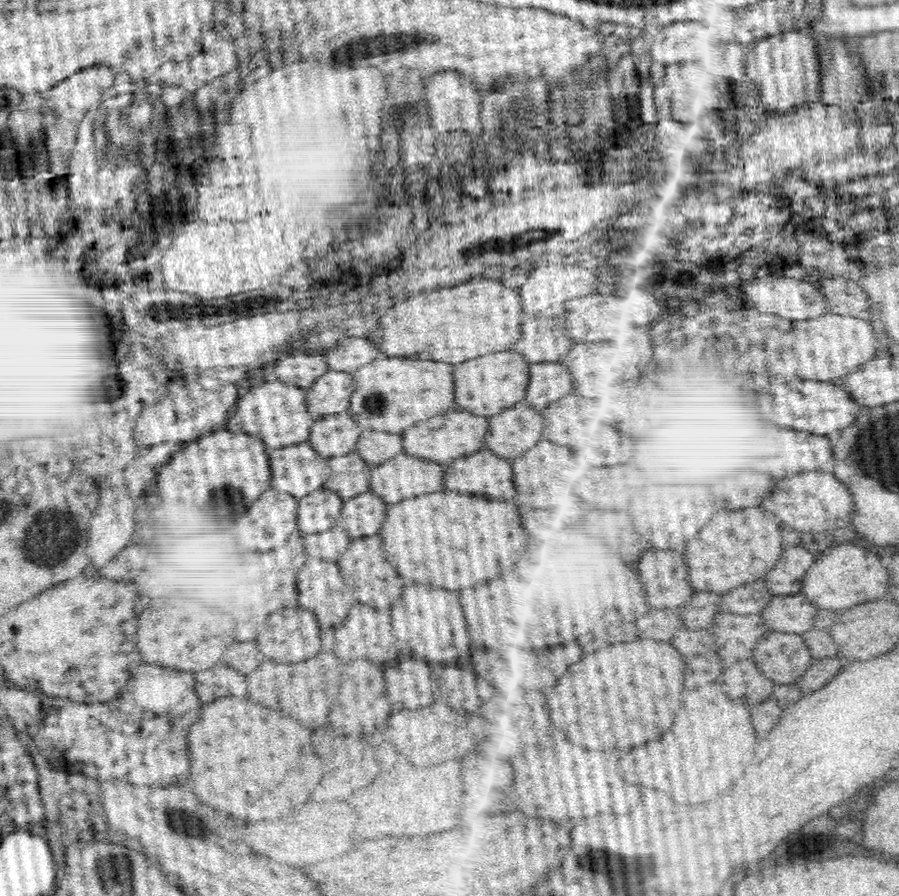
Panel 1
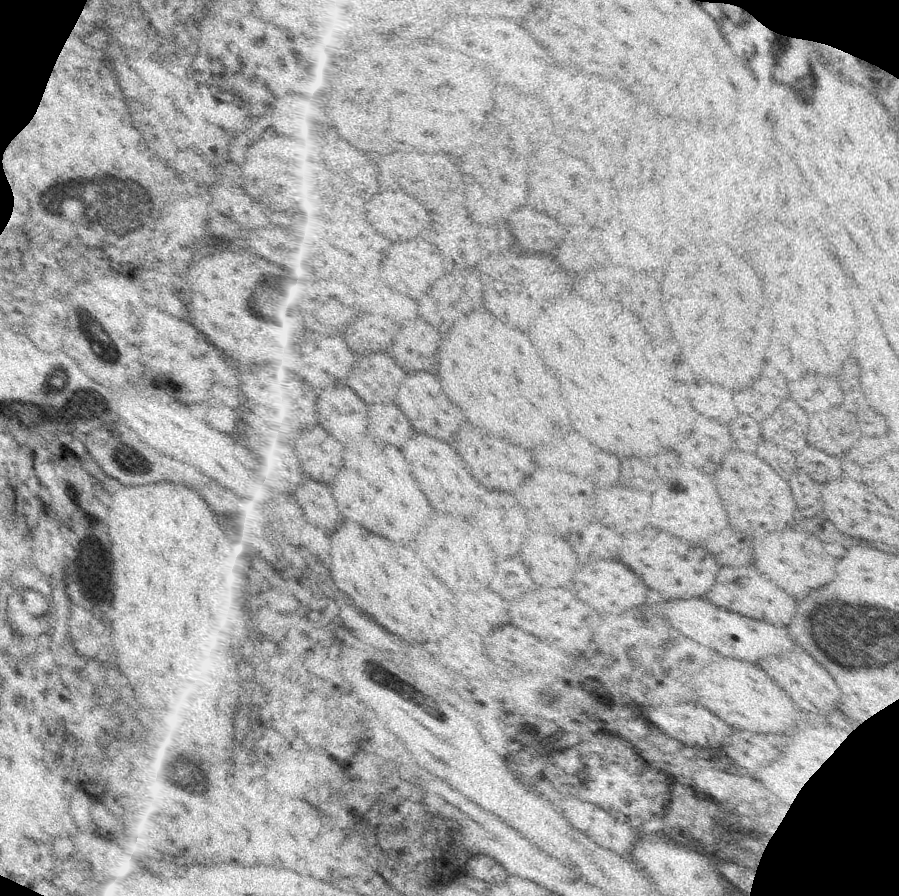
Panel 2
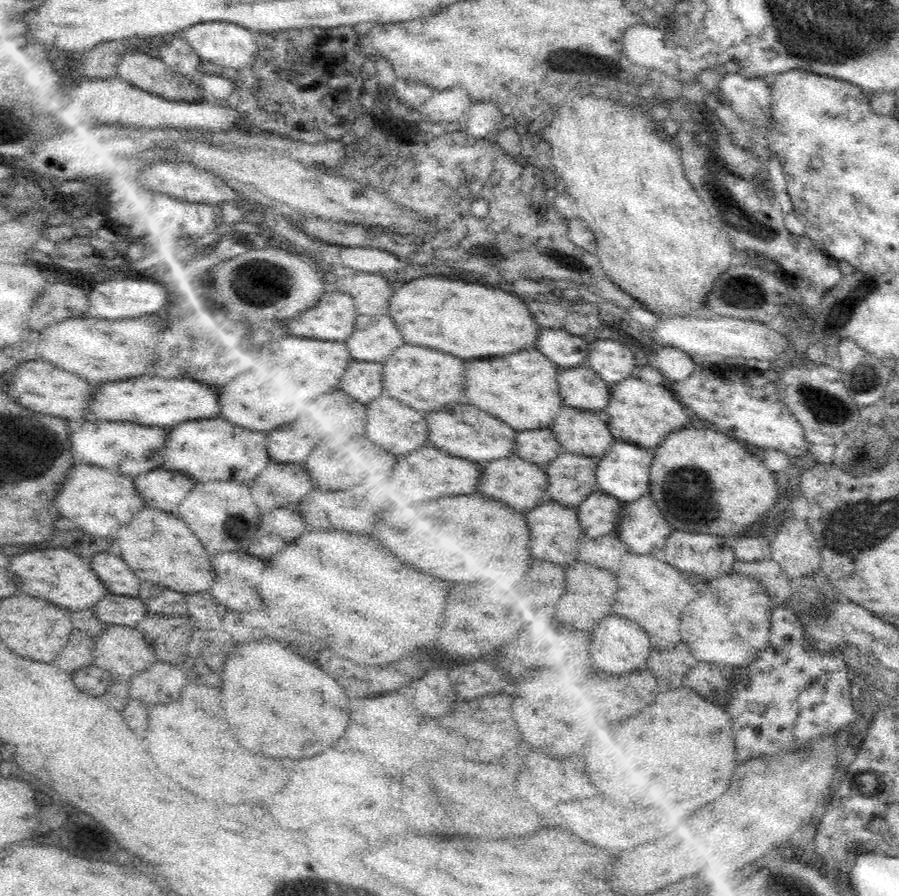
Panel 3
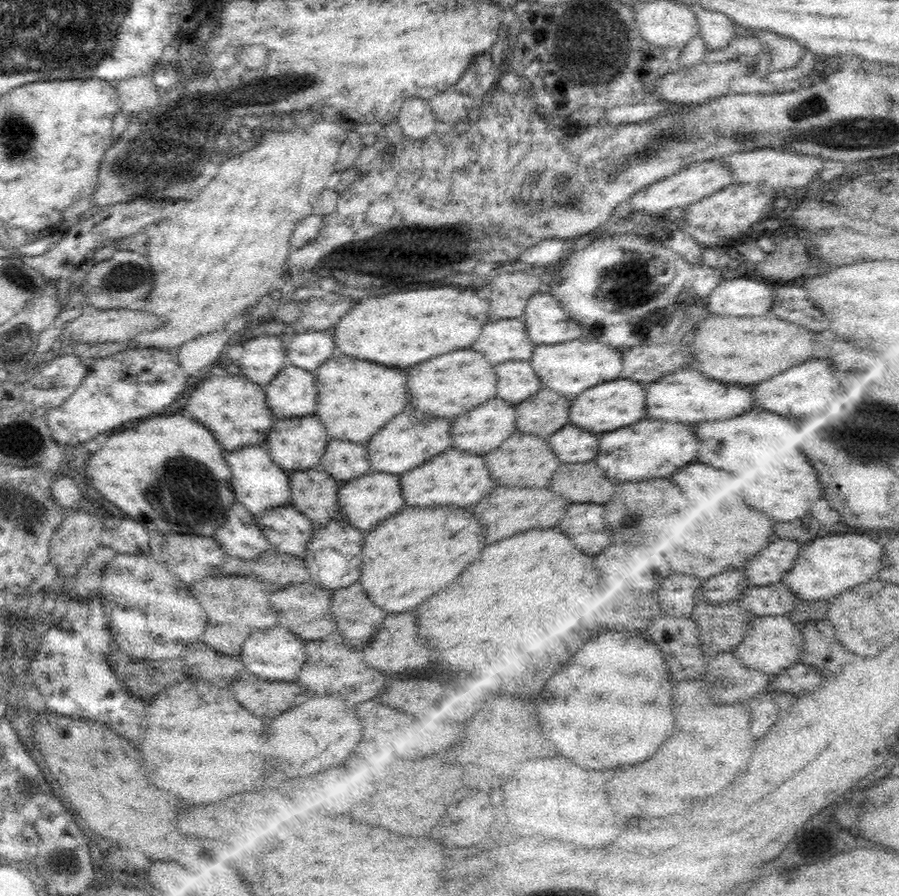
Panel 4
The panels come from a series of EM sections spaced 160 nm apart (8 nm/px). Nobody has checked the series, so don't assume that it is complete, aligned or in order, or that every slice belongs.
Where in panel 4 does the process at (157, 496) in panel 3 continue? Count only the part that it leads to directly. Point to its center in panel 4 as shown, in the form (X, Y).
(704, 486)

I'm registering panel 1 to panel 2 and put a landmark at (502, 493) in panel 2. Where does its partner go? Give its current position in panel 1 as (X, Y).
(497, 452)

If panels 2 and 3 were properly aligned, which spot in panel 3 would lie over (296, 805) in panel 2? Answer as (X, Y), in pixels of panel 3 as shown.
(427, 82)

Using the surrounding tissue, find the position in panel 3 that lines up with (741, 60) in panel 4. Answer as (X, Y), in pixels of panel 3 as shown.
(159, 64)

